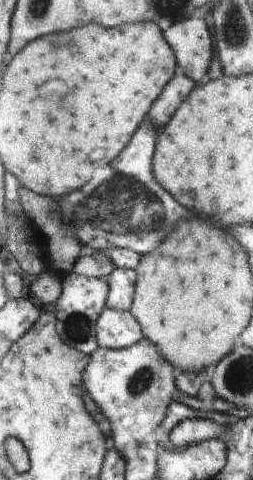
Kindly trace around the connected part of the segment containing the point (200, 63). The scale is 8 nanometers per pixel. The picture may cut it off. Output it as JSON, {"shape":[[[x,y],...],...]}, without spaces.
{"shape":[[[190,17],[179,22],[174,22],[169,29],[163,31],[164,39],[172,47],[177,59],[179,70],[190,79],[200,84],[202,78],[207,74],[212,61],[212,43],[204,18]]]}

